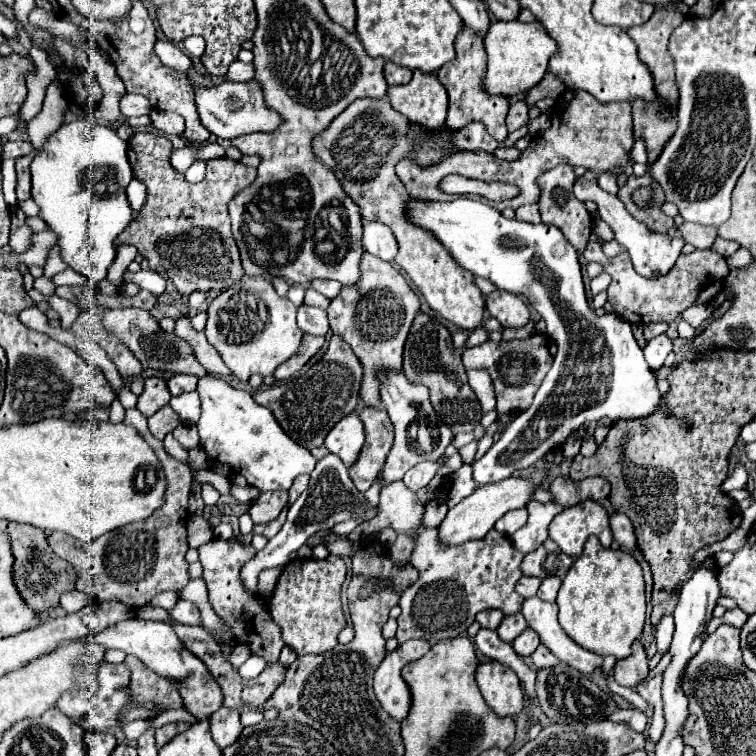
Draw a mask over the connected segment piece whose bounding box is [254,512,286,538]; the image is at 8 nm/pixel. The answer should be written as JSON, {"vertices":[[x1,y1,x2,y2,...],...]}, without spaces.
{"vertices":[[282,512,276,520,272,520,272,522,268,522,268,524,258,524,258,526,254,528,254,534,262,534,262,536,266,536,266,538,272,538,272,536,278,534,278,530,280,530,282,524,284,524,284,520,286,520,286,512]]}

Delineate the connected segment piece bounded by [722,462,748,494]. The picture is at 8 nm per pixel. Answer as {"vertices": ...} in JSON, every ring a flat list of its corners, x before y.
{"vertices":[[738,462,736,468,734,468,734,472,724,480,722,488,724,488,724,492,728,494,728,492,732,492,732,490,736,490,736,488,744,488,746,482,748,482,748,472,746,472,744,464]]}

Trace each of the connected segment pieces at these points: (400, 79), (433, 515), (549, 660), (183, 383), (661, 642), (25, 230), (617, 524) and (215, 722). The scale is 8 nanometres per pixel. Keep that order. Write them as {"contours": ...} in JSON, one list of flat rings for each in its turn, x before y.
{"contours":[[[386,62,386,68,384,68,384,76,388,80,388,84,408,84,412,80,412,70,408,68,402,68,402,66,396,66,392,62]],[[432,500,426,504,426,514,424,514,424,524,428,526,438,526,448,512,448,506,442,500]],[[540,644,540,646,536,648,536,652,532,654,532,662,534,662,536,668,546,668,546,666,558,664,558,658,556,658,544,644]],[[174,374,172,378,168,378,168,390,172,396,178,396,178,394,184,394,184,392,192,392,196,390,196,382,198,378,192,376,192,374]],[[664,614,656,626,656,642,658,642,658,650,666,652,670,642,672,642,672,634,674,634,674,618,672,614]],[[12,208,12,234,10,244,14,244,16,252,26,252,32,246,32,228,26,224,26,214,20,208]],[[612,514,610,516,610,528,614,534,614,540,620,542,622,548,626,550,634,550,636,548,636,536,634,536,634,528,632,522,628,520,628,516,624,514]],[[222,706,218,712,212,714,212,718,208,718,208,722,210,722,212,738,220,748,230,746,242,732,238,710,230,710]]]}

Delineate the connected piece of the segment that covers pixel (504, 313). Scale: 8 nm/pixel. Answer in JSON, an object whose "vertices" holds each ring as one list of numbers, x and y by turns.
{"vertices":[[496,290,494,294,486,296,486,308,490,316,502,324,502,328,522,328,530,320,526,302,520,296,504,290]]}

